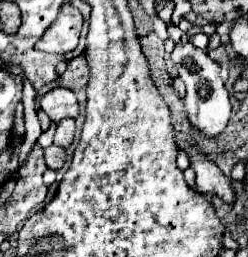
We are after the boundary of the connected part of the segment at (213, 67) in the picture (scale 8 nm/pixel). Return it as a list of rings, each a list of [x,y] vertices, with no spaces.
[[[187,42],[185,46],[175,46],[173,50],[173,62],[177,64],[179,70],[179,78],[185,82],[187,86],[187,94],[183,98],[183,106],[185,106],[185,116],[189,120],[189,124],[203,132],[209,138],[219,136],[229,122],[229,114],[231,114],[231,102],[229,102],[229,94],[223,86],[221,80],[221,68],[217,62],[213,62],[207,56],[207,50],[199,50],[195,48],[191,42]]]

